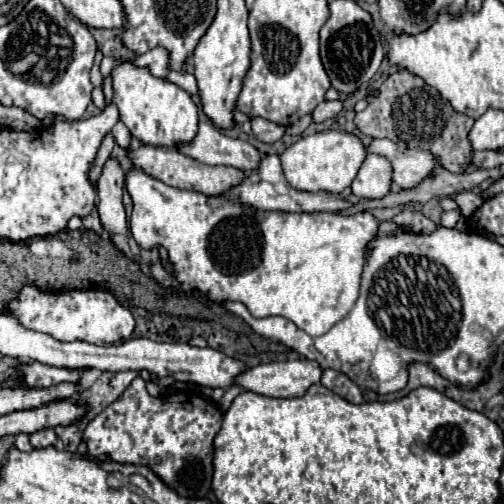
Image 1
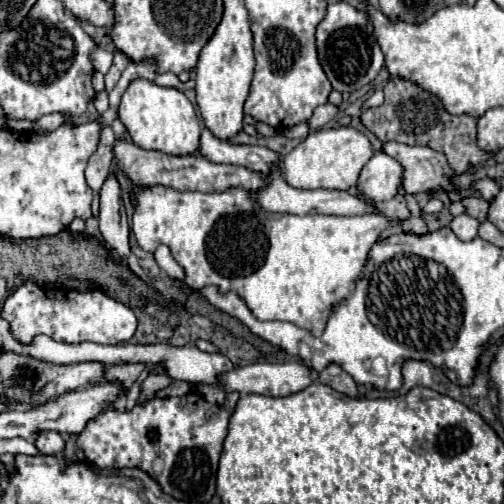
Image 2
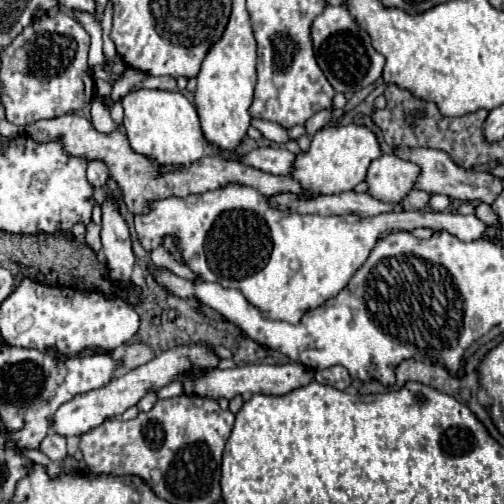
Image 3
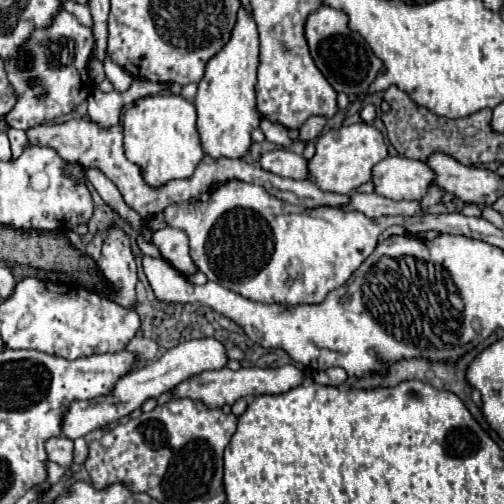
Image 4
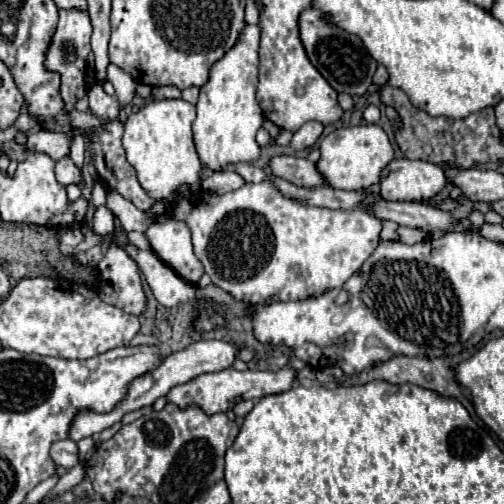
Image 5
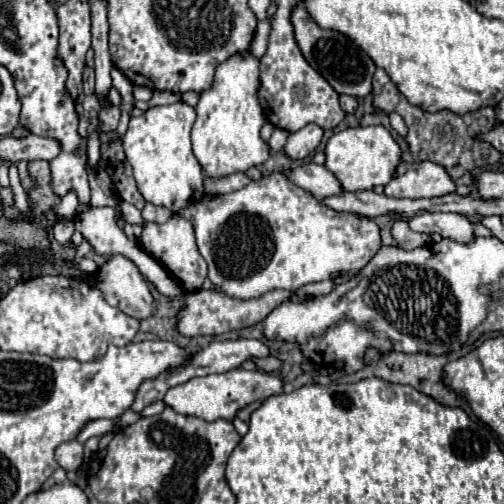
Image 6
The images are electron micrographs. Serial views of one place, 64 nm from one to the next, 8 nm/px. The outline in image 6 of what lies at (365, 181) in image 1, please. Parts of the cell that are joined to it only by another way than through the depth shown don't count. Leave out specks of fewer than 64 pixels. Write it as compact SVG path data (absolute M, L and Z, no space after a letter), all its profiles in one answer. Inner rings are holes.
M402 162L392 178L392 184L384 188L384 194L390 198L438 198L456 192L456 184L444 166L432 162Z

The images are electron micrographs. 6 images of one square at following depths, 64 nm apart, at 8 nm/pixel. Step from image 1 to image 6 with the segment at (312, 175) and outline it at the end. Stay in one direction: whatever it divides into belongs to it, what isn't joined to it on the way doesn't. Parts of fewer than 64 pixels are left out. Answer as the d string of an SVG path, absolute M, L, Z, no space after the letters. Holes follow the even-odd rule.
M384 126L348 128L348 130L334 134L326 144L326 164L324 166L338 176L342 188L348 192L372 190L378 184L386 186L394 178L400 162L402 162L402 150Z

